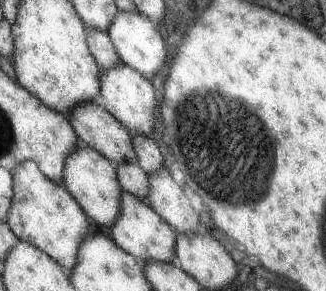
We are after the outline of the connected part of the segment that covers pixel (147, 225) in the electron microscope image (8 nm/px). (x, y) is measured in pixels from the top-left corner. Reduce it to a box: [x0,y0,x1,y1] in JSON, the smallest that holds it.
[110,191,176,261]

